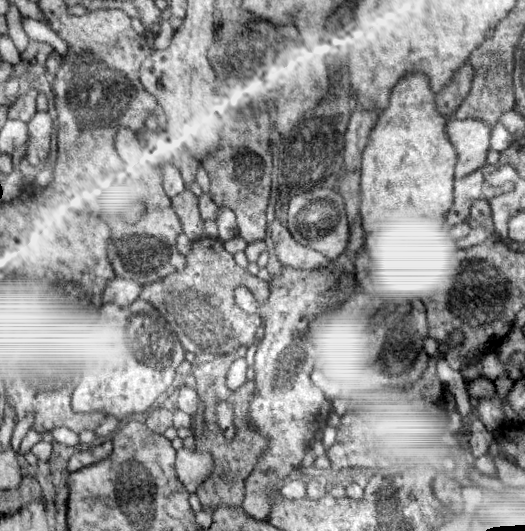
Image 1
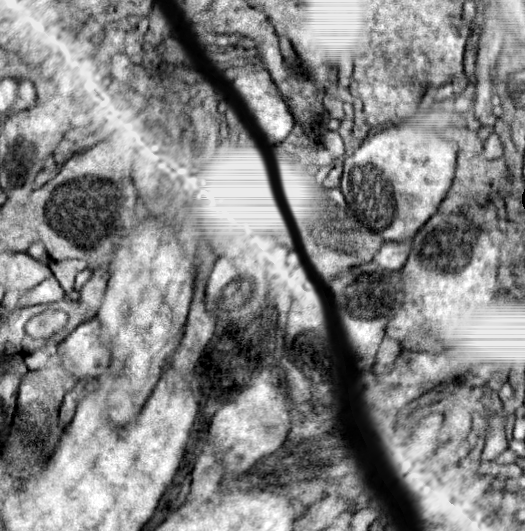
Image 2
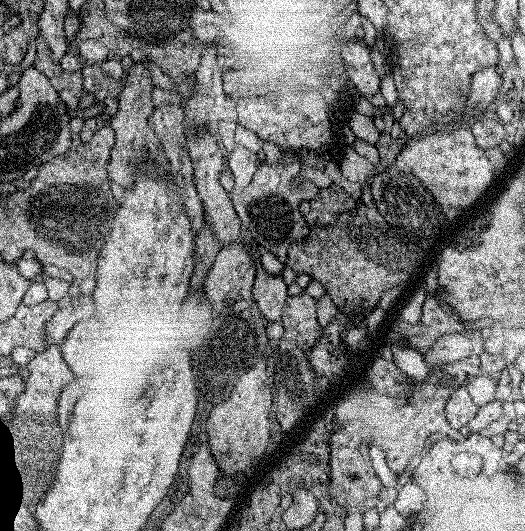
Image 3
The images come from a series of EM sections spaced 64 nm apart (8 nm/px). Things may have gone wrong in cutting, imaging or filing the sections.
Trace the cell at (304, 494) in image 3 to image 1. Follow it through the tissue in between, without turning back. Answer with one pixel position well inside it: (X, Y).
(177, 6)

